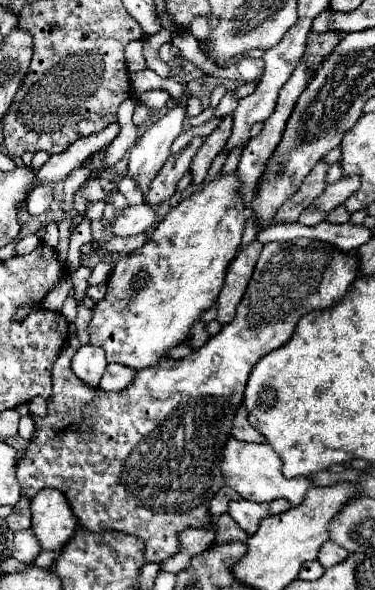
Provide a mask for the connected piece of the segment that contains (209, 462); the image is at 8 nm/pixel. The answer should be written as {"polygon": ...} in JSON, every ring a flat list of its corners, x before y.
{"polygon":[[293,239,287,243,267,243,255,265,249,287,229,325,211,337,199,351,183,359,161,359,159,365,141,369,125,391,101,391,87,387,71,371,71,357,81,345,77,333,69,337,53,367,53,397,49,415,35,417,39,425,25,457,17,465,17,479,25,497,35,497,43,487,55,487,69,499,79,523,89,531,119,531,145,541,145,559,161,563,179,551,177,535,187,527,209,523,207,507,223,487,219,469,223,445,231,435,235,409,243,401,245,383,255,363,273,349,283,347,295,331,297,321,315,309,339,303,355,281,359,265,355,255,343,253,331,243,313,239]]}

